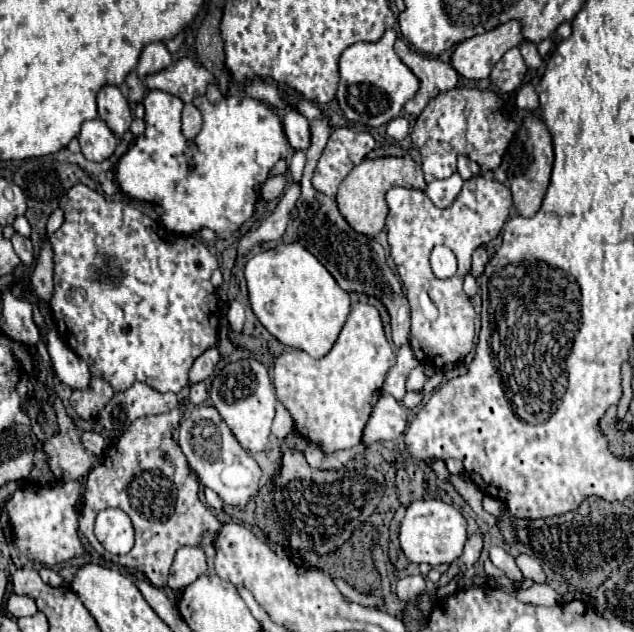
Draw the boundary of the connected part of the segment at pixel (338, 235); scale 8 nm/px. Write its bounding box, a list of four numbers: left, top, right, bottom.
[292,117,410,347]

